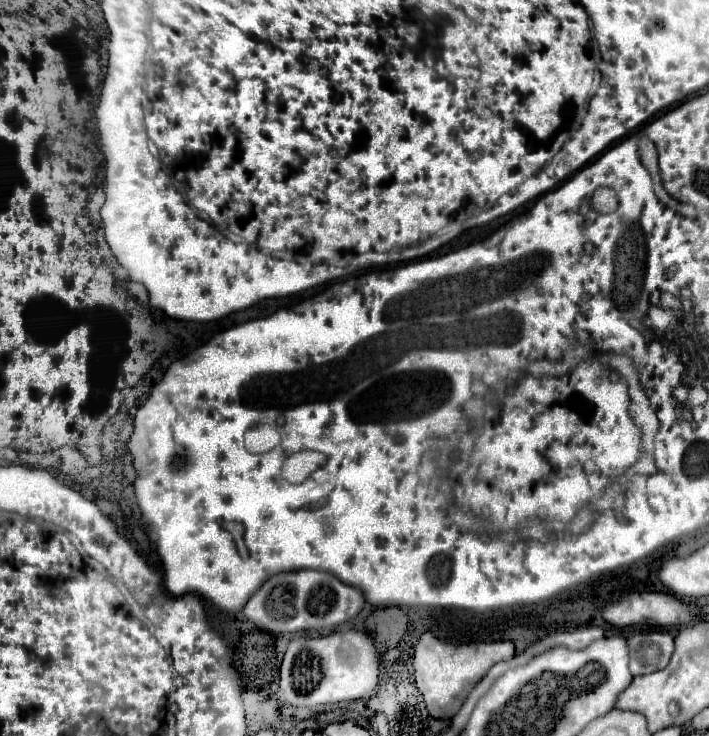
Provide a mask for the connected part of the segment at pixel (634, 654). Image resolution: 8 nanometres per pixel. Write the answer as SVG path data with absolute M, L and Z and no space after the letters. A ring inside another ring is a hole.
M645 632L629 638L629 654L631 654L631 674L649 674L663 670L673 654L673 636L667 632Z

